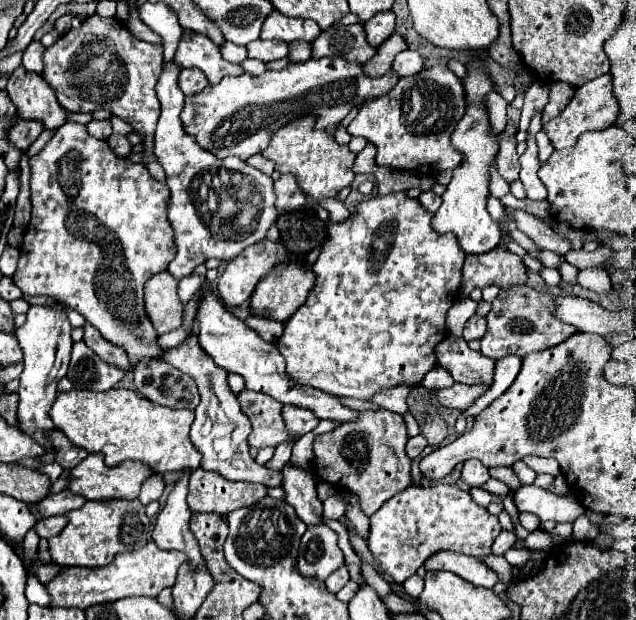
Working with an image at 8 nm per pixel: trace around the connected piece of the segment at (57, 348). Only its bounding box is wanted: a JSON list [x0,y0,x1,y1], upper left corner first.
[16,306,72,482]

